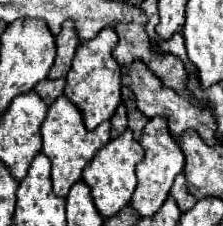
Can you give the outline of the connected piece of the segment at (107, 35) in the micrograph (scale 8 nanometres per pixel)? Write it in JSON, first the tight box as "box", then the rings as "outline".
{"box":[63,28,121,130],"outline":[[[103,28],[89,42],[81,42],[77,46],[71,70],[65,78],[63,96],[69,98],[79,108],[87,130],[95,130],[101,122],[109,120],[115,114],[117,106],[121,104],[121,66],[111,54],[115,44],[117,44],[117,34],[115,30],[109,28]]]}

